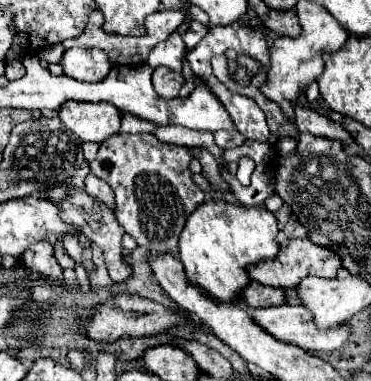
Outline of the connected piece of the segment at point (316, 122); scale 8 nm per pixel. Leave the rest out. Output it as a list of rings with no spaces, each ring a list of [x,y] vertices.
[[[296,107],[296,129],[300,133],[308,131],[312,135],[320,135],[320,137],[328,137],[328,139],[334,139],[334,141],[340,141],[342,145],[352,145],[354,139],[352,135],[340,127],[338,123],[334,123],[332,119],[312,111],[312,109],[306,109],[306,107]]]

